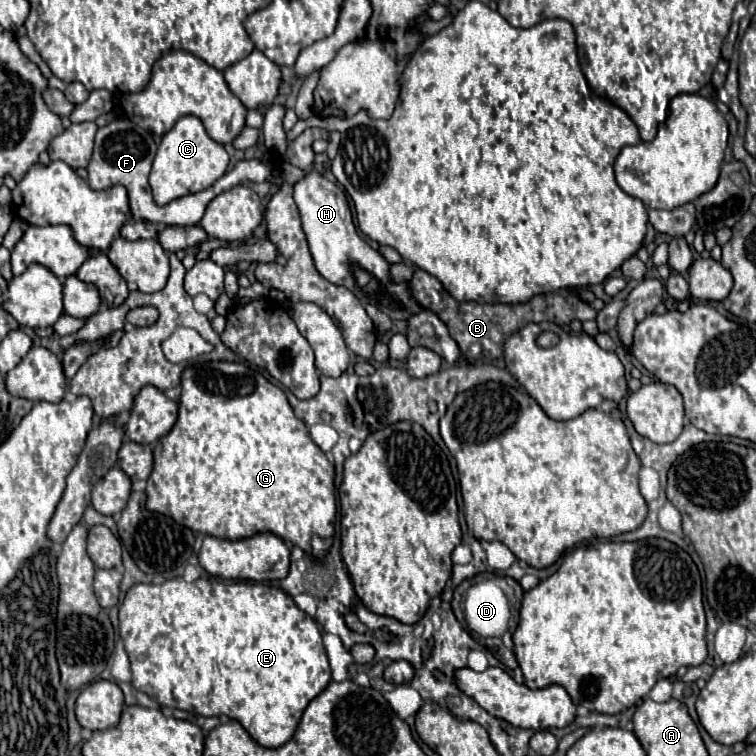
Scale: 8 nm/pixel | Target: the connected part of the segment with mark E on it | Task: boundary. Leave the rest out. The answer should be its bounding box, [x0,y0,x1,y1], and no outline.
[120,577,330,747]

